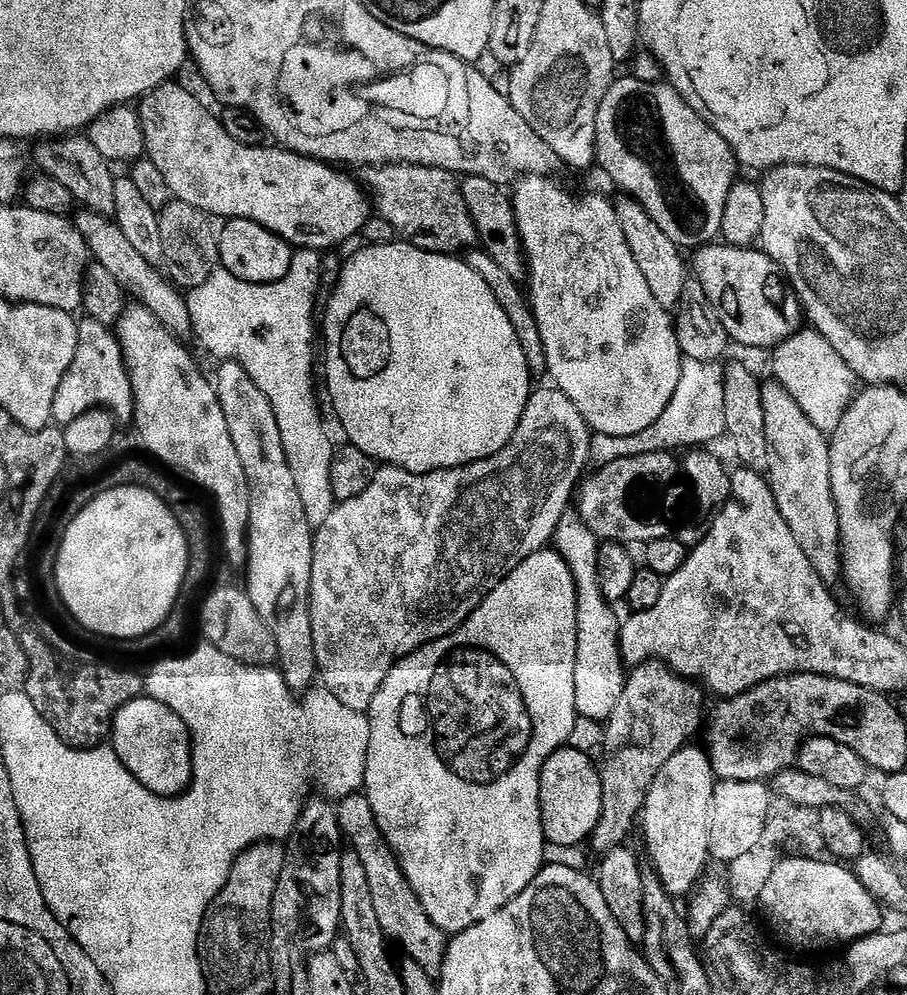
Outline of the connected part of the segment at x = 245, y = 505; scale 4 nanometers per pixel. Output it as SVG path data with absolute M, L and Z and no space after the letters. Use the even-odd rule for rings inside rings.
M140 304L125 307L114 331L132 375L136 399L134 425L148 447L147 455L157 456L152 458L161 465L169 464L164 465L169 469L185 472L216 499L224 552L230 563L243 565L248 558L250 489L242 458L238 458L230 438L230 426L226 426L222 402L218 402L215 383L204 377L195 358L180 345L183 343Z

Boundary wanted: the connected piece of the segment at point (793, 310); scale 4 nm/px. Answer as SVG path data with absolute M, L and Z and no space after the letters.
M713 242L695 253L694 276L699 280L702 290L706 290L706 298L710 298L710 306L722 318L722 326L726 326L729 341L741 344L744 348L769 348L775 350L785 344L791 336L802 328L802 309L800 299L792 291L784 278L784 273L759 247L735 248L732 244Z

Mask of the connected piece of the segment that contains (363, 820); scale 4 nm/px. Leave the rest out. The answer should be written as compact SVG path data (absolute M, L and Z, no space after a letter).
M357 794L344 796L339 801L336 813L340 819L340 830L345 841L360 858L370 881L370 894L374 898L374 910L378 910L378 922L382 922L385 936L396 940L404 947L404 956L418 962L423 968L440 970L444 966L444 957L448 953L449 937L426 914L418 894L410 886L404 872L400 869L400 861L386 842L378 822L374 818L374 810L370 806L367 795Z

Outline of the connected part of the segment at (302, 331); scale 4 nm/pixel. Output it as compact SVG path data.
M299 249L292 257L292 265L286 274L286 278L282 278L273 284L251 284L250 282L242 282L238 278L234 278L234 274L230 274L224 268L218 267L214 270L214 274L210 274L210 278L206 282L202 282L202 286L191 289L187 293L188 309L190 310L190 322L195 339L200 339L200 344L212 356L217 356L217 361L237 360L244 367L246 374L250 374L250 378L254 378L254 382L258 382L258 390L262 390L262 394L266 394L266 398L270 398L270 406L274 406L274 414L278 418L278 430L282 430L282 446L286 450L286 462L290 462L290 470L294 470L294 482L298 485L298 495L302 497L304 509L306 510L306 518L314 525L319 526L326 522L326 518L330 518L330 514L336 508L338 503L334 490L330 486L330 470L332 469L332 458L334 455L334 447L332 448L332 440L328 437L328 432L324 429L324 420L320 417L320 404L316 401L316 380L312 377L312 343L318 340L318 324L312 321L312 315L316 312L316 295L322 289L322 273L324 271L324 260L321 253L314 250Z

